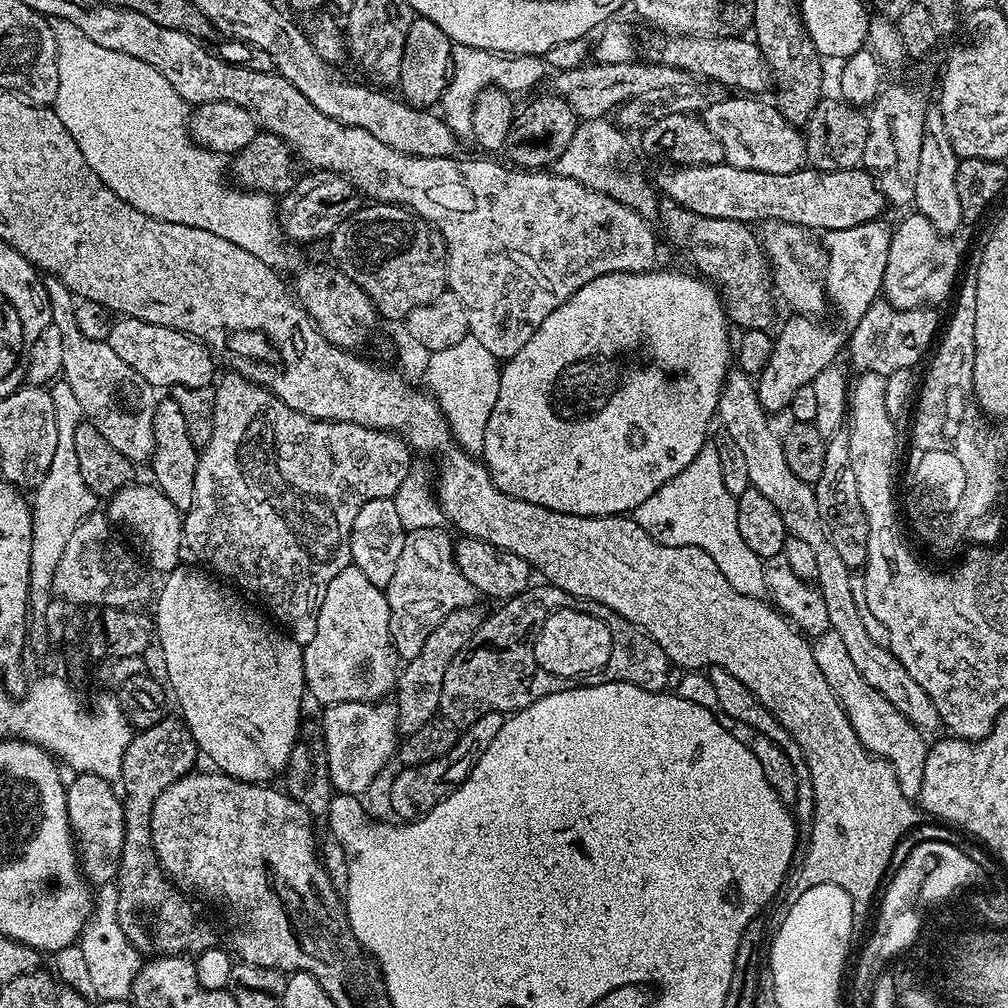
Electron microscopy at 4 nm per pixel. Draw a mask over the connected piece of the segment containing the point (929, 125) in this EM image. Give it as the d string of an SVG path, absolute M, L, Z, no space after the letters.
M938 108L927 109L924 117L921 155L918 157L913 205L915 211L928 218L935 229L945 234L952 234L952 231L958 229L960 224L963 225L964 222L957 190L959 161L960 157L952 147L949 135L946 134L945 123L942 122L940 110Z

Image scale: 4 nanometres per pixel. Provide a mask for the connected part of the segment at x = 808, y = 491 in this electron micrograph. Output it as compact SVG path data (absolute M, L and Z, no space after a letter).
M739 370L729 371L724 378L724 388L720 391L720 401L716 407L718 424L728 431L731 447L742 452L747 463L747 473L751 487L758 489L765 495L778 514L782 514L782 522L789 535L803 540L813 551L816 561L817 576L814 579L817 590L824 600L828 613L831 631L838 634L853 659L854 666L865 678L870 686L874 686L884 697L919 730L931 734L941 729L940 715L930 702L929 696L910 677L906 668L898 662L891 649L872 640L870 631L865 626L859 599L854 596L851 569L848 569L842 558L839 557L838 548L834 546L832 531L822 518L818 510L818 498L813 485L802 482L790 466L786 466L784 441L779 431L772 429L769 413L764 411L753 377L747 376Z

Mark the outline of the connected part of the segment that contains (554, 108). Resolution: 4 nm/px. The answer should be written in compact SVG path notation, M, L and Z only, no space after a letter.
M533 95L531 97L533 100L521 112L519 109L515 113L512 128L504 142L504 148L509 156L507 159L524 170L547 169L564 153L566 146L570 146L570 138L574 138L576 133L578 123L576 111L560 96L547 95Z

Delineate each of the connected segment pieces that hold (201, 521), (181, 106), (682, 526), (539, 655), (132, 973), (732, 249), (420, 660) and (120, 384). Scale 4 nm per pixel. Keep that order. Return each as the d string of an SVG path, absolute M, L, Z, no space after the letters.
M245 376L241 380L232 380L232 428L214 428L214 434L210 434L210 442L206 442L206 446L199 449L194 474L194 502L191 510L182 516L183 543L187 551L192 551L201 560L199 561L201 565L209 564L204 566L211 569L217 577L225 581L233 580L228 582L249 597L257 596L272 611L271 619L287 629L292 639L302 646L306 645L313 640L314 633L318 630L318 614L322 598L326 598L326 589L330 586L330 582L334 582L334 578L338 578L338 574L342 574L342 570L346 570L352 564L351 530L354 528L354 518L357 517L358 510L371 499L395 496L398 486L402 486L402 482L414 467L412 459L414 459L412 449L402 436L397 436L394 432L367 428L361 424L341 420L315 420L286 406L286 402L282 402L274 393Z
M54 16L51 17L50 23L54 30L56 65L58 66L58 94L54 110L58 114L62 126L66 126L66 130L70 130L70 138L74 138L74 142L78 142L78 150L82 150L82 158L86 158L86 166L90 166L90 170L94 170L94 174L98 174L98 178L102 178L102 182L106 186L110 186L110 190L114 190L114 194L118 194L118 198L122 198L122 202L126 202L134 210L142 210L142 214L146 214L150 218L158 218L182 226L194 226L198 230L208 230L210 234L216 234L218 238L226 238L226 242L234 242L234 246L242 246L242 250L250 250L250 254L262 258L262 262L280 266L284 260L286 242L281 236L278 223L277 201L269 193L249 192L230 182L229 173L226 171L225 157L221 153L204 148L193 140L190 131L190 108L184 103L178 90L174 90L174 86L170 86L170 82L166 82L166 78L162 78L162 74L158 74L158 70L154 70L154 66L146 66L146 62L138 62L138 58L130 58L130 54L122 54L118 50L106 50L106 46L98 46L98 42L94 42L86 34L82 34L82 30L78 30L78 26L74 26L74 22Z
M706 446L686 466L686 470L670 478L642 506L638 506L634 519L650 538L662 542L666 546L698 546L698 550L706 550L718 570L738 590L738 594L747 596L769 595L768 583L764 577L764 560L750 546L746 546L742 533L738 530L738 506L736 497L732 496L722 480L722 465L719 461L719 447Z
M582 608L553 609L543 622L535 638L534 658L537 667L562 678L580 678L591 672L600 671L608 664L613 636L607 621L594 618Z
M115 881L97 887L92 919L81 932L78 949L84 955L85 967L95 984L95 997L100 1000L125 1000L131 995L134 978L142 967L142 957L122 933L117 920L118 892Z
M703 218L695 221L695 231L691 235L690 247L692 246L692 260L696 263L695 271L701 277L707 278L720 293L725 313L737 329L769 327L768 320L764 315L768 312L768 290L770 292L770 272L765 261L759 260L762 256L762 244L756 241L756 236L751 232L749 225L743 220L727 220L726 218Z
M480 606L454 610L454 614L446 614L434 630L430 630L430 638L422 645L422 650L414 654L412 660L407 661L399 669L396 687L394 689L394 703L396 706L396 726L401 733L407 734L426 726L439 713L442 702L442 678L446 678L446 666L454 662L454 654L470 642L470 638L483 622L486 612Z
M45 275L42 283L48 296L50 323L58 326L62 334L62 379L70 382L70 390L78 398L83 419L92 424L126 459L151 461L154 450L154 410L158 403L157 389L152 387L138 370L126 366L124 356L111 348L111 343L86 338L78 330L74 318L77 301L61 280Z

